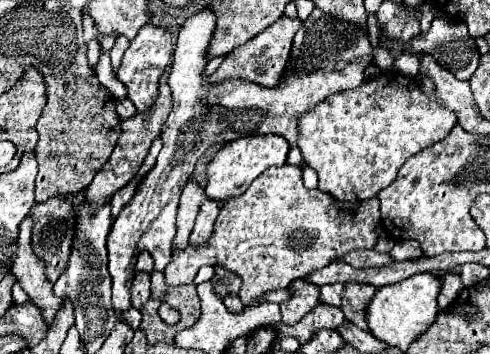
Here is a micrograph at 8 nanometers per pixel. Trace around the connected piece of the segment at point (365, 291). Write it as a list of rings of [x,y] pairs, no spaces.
[[[347,283],[343,299],[341,299],[341,311],[345,313],[345,319],[365,331],[367,331],[367,321],[365,321],[363,311],[369,299],[375,295],[375,291],[377,289],[369,283]]]

